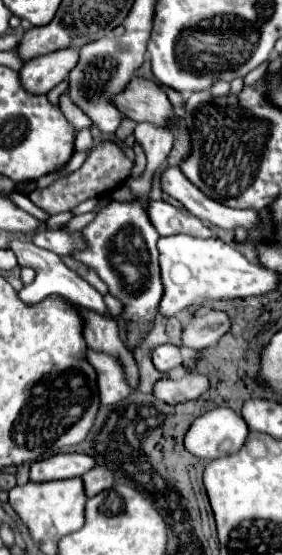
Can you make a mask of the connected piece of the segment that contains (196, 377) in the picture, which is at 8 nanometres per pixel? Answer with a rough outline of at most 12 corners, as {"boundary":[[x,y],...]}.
{"boundary":[[189,373],[185,379],[161,379],[155,397],[169,403],[199,399],[209,377]]}

